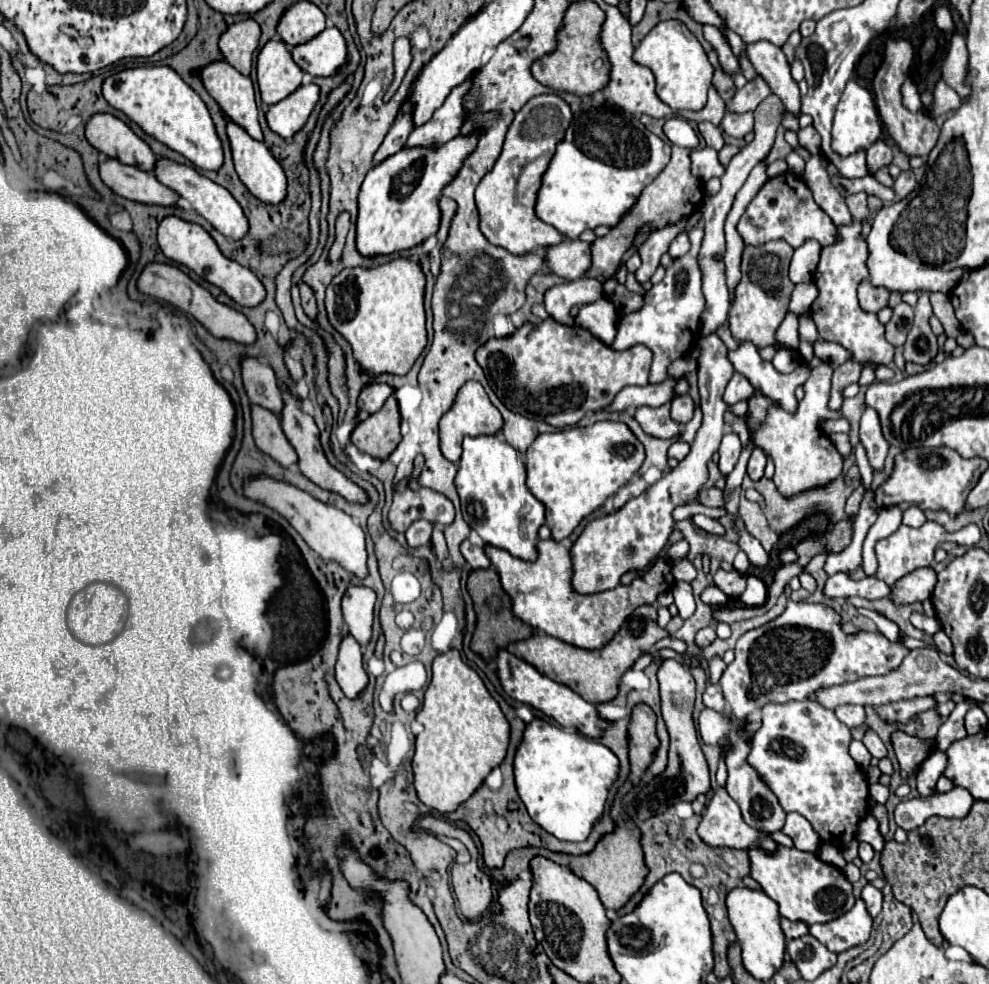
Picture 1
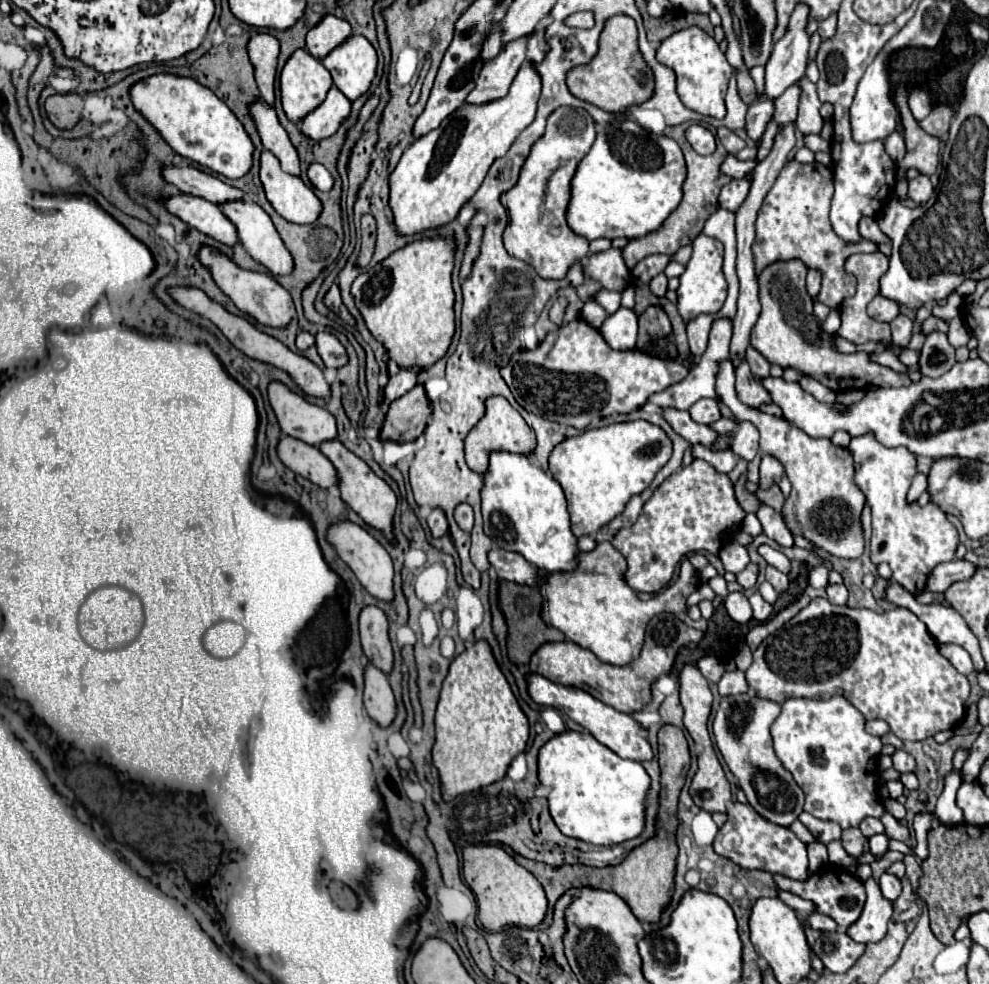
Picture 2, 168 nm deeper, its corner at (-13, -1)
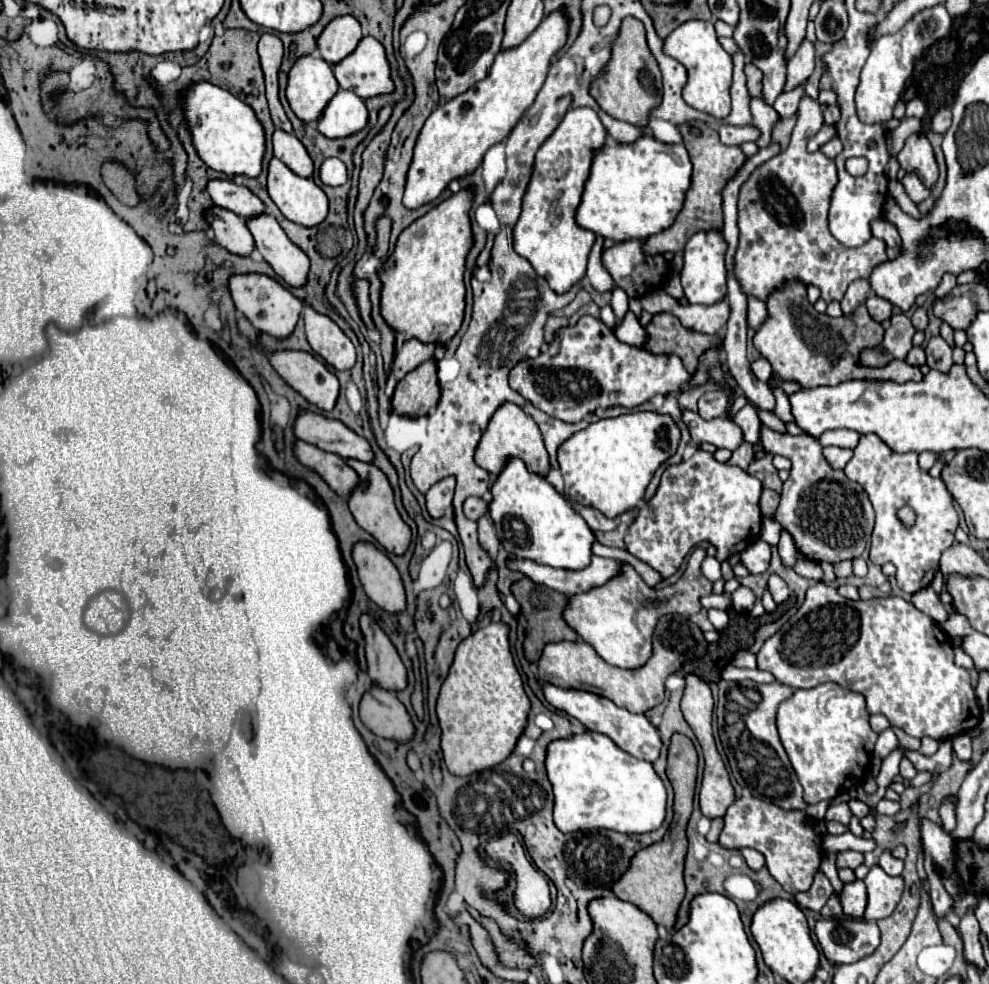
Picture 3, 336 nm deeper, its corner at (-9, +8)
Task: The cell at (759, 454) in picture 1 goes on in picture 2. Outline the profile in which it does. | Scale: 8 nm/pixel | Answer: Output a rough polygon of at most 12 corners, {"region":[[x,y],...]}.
{"region":[[763,455],[761,489],[779,483],[783,465]]}

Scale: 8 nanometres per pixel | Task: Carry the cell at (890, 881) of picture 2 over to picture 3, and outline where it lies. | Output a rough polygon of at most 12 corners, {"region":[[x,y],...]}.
{"region":[[889,850],[881,854],[879,866],[889,876],[901,876],[903,860]]}

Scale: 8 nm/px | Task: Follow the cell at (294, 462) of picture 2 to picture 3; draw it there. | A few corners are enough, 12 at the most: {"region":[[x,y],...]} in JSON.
{"region":[[303,440],[297,460],[317,472],[339,496],[359,484],[353,468],[337,454]]}

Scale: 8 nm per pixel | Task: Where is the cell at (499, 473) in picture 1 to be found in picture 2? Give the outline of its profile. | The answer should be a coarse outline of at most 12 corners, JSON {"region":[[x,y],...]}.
{"region":[[491,453],[483,527],[549,571],[577,567],[561,485]]}

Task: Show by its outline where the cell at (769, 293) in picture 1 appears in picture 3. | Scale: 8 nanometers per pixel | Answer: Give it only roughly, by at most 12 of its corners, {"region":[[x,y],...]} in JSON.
{"region":[[807,286],[767,298],[753,344],[803,388],[847,380],[919,382],[903,360],[863,366],[883,328],[853,318],[819,314]]}

